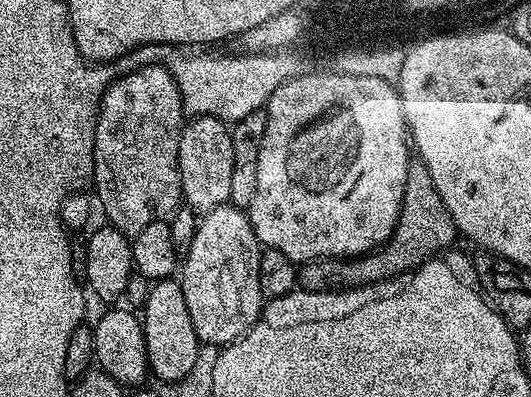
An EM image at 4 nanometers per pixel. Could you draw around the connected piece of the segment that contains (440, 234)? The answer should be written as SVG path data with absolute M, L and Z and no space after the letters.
M408 192L408 200L402 198L402 210L398 214L396 229L385 244L381 244L376 251L369 252L363 259L331 256L308 260L305 264L299 265L298 284L309 294L315 292L327 294L357 287L358 282L363 280L368 282L390 280L393 276L403 274L400 268L405 272L412 271L425 261L432 260L443 248L450 247L455 240L458 240L456 224L452 220L450 210L446 210L446 202L442 202L442 194L428 192L428 200L416 200L416 196Z

